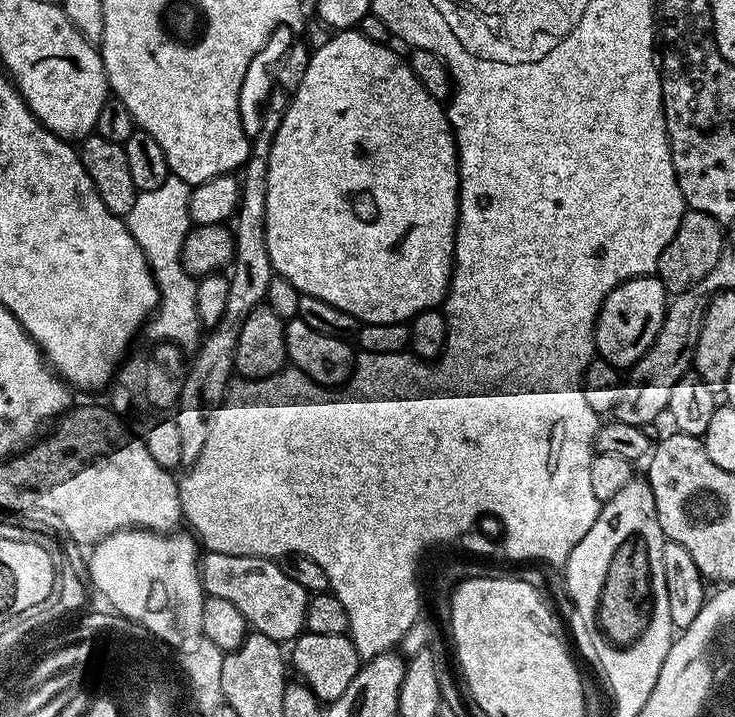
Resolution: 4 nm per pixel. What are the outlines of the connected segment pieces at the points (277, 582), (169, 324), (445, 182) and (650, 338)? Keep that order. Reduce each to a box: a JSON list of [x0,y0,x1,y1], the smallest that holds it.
[[199,551,309,642],[126,174,202,346],[266,30,460,324],[596,275,665,370]]

